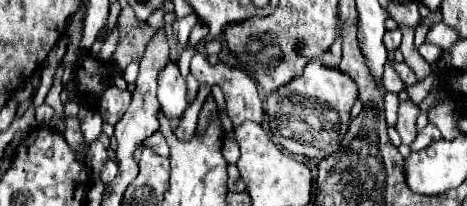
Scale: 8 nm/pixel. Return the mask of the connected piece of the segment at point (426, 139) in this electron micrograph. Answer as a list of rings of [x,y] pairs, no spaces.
[[[426,124],[418,134],[416,134],[416,138],[414,138],[414,142],[410,144],[410,150],[422,150],[424,146],[428,146],[430,142],[434,142],[434,140],[438,140],[438,138],[442,138],[440,136],[440,130],[434,126],[434,124]]]

